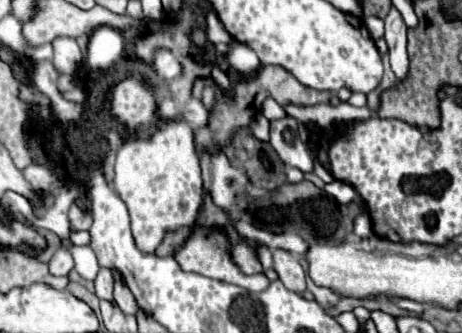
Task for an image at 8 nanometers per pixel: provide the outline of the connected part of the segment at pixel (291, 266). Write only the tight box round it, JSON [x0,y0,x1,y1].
[274,249,306,293]

